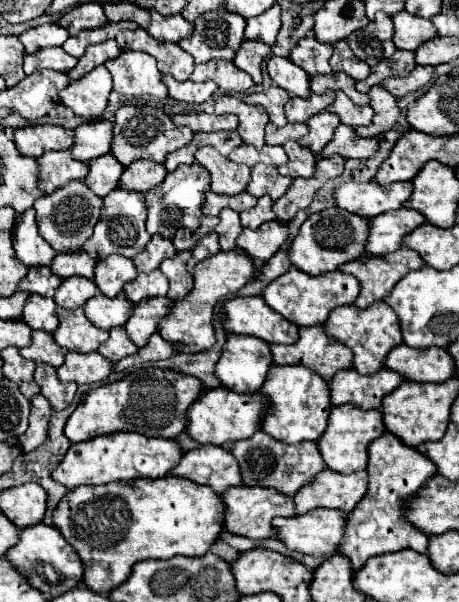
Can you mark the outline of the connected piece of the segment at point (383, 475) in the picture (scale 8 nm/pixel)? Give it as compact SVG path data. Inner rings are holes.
M385 433L377 437L369 447L369 461L367 461L367 475L369 475L369 489L365 497L357 503L357 507L347 515L345 533L339 543L339 551L343 557L351 561L353 571L359 571L369 557L413 549L417 553L427 553L427 535L415 531L413 525L407 525L403 517L405 501L411 493L417 493L423 481L435 475L435 465L427 461L419 451L413 447L403 445L395 435Z

